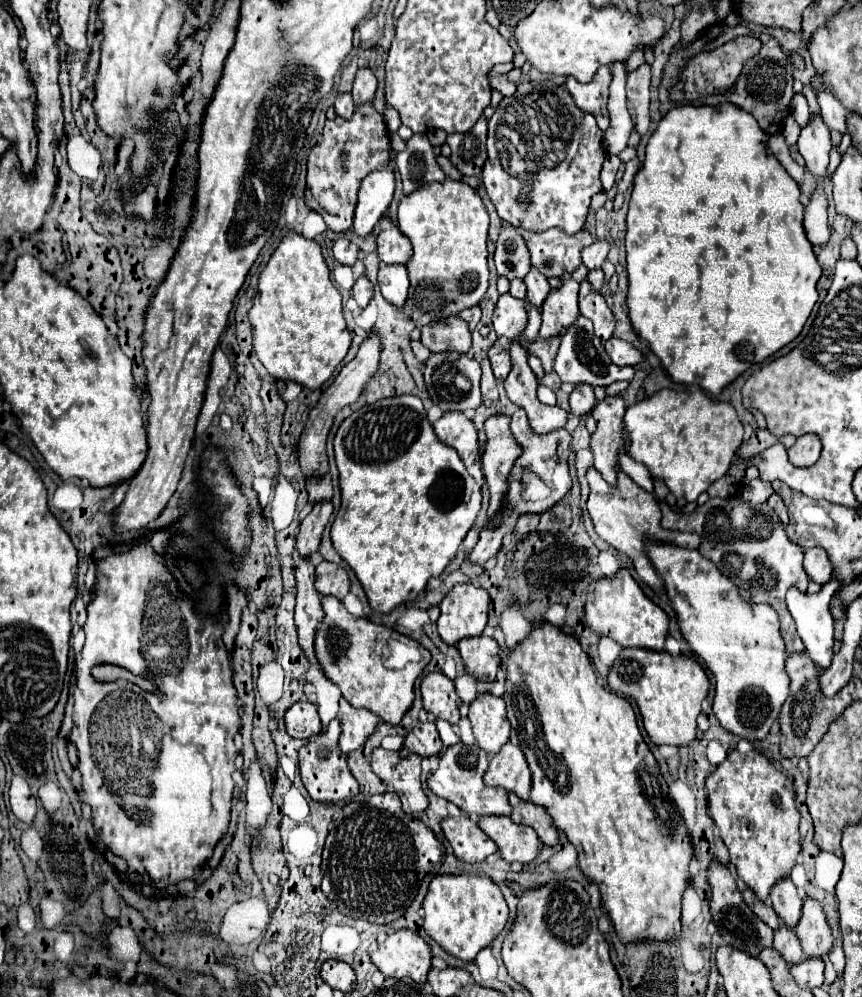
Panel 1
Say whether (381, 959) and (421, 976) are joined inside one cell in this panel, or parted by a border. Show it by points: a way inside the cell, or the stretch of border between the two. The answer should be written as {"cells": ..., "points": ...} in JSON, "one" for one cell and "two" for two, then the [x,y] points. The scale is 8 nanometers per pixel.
{"cells":"one","points":[[401,962]]}

